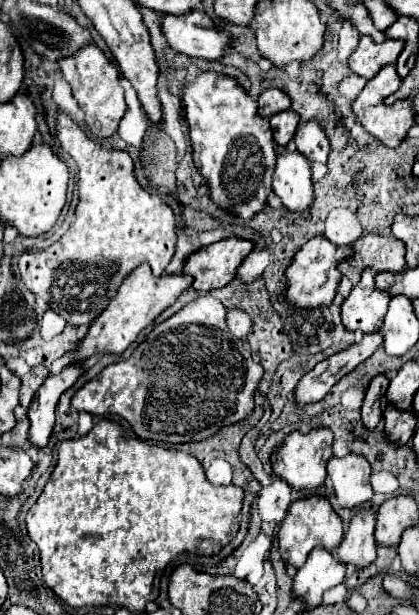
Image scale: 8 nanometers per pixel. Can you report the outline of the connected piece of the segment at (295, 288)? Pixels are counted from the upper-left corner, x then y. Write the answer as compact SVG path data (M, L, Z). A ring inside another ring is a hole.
M318 235L318 237L312 237L308 243L304 243L300 247L300 251L294 255L292 259L292 265L286 269L286 277L288 277L288 295L286 299L292 303L292 305L298 305L298 307L316 307L316 305L328 305L338 289L338 283L340 283L340 277L342 273L338 271L338 263L346 257L352 255L352 245L336 245L332 241L328 241L326 237Z

